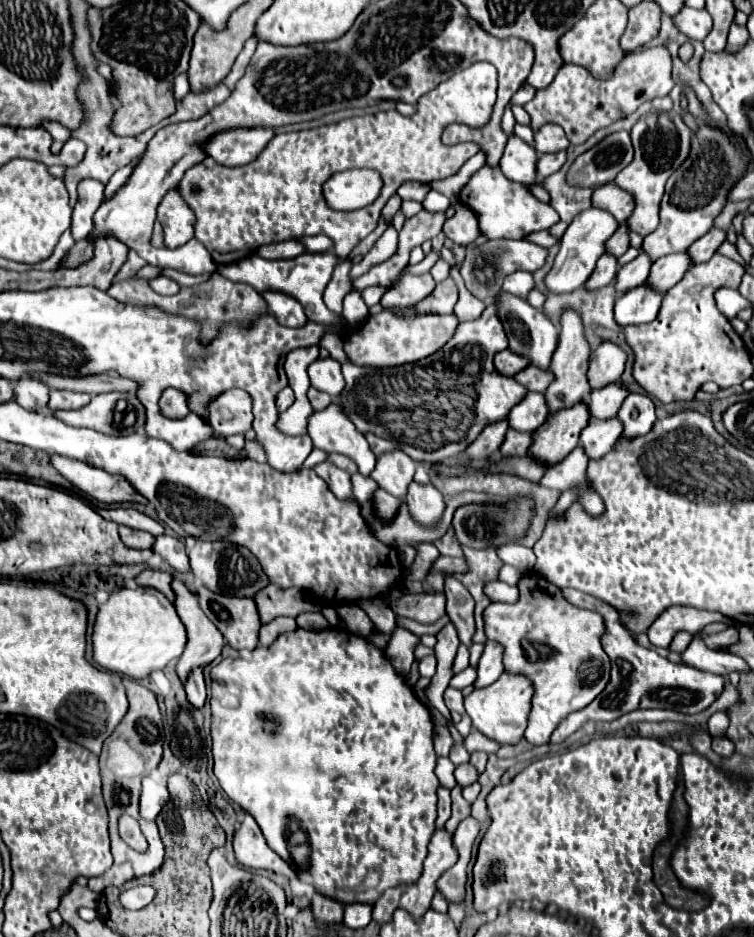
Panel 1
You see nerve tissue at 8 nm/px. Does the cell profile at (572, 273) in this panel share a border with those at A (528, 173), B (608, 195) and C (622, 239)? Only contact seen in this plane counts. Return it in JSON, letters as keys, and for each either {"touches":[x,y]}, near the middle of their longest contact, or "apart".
{"A":"apart","B":{"touches":[609,211]},"C":{"touches":[610,237]}}

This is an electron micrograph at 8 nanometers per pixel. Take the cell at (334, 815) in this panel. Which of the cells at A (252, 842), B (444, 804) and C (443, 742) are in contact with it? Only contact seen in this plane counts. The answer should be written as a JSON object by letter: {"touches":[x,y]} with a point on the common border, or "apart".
{"A":{"touches":[269,846]},"B":{"touches":[437,807]},"C":{"touches":[433,743]}}

